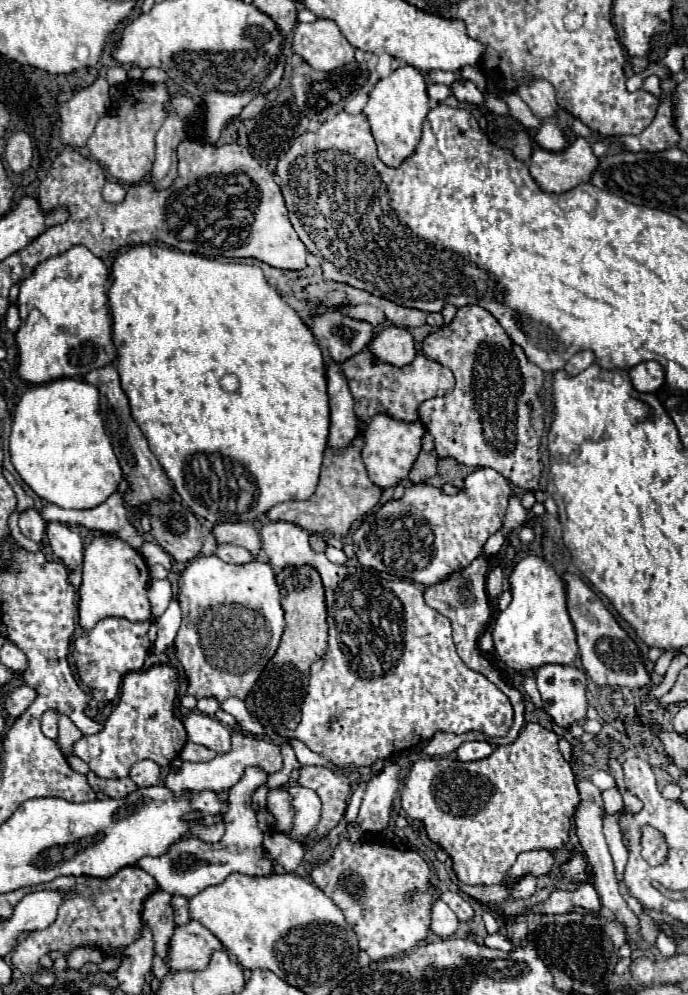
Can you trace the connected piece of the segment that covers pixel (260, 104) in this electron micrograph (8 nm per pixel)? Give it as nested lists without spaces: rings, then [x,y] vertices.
[[[256,95],[256,97],[250,101],[250,105],[242,109],[240,117],[242,117],[242,119],[250,119],[250,117],[256,117],[256,115],[258,115],[258,113],[264,109],[264,105],[266,105],[266,95]]]

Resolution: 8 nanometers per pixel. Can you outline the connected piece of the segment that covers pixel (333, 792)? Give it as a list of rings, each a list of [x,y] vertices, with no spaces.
[[[304,765],[298,777],[298,785],[316,791],[316,795],[322,799],[322,815],[316,829],[306,839],[298,839],[304,849],[312,849],[314,845],[322,843],[328,831],[332,831],[344,817],[346,803],[350,797],[350,779],[342,771]]]

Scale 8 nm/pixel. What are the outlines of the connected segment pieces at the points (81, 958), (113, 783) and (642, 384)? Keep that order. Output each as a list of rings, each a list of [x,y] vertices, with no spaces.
[[[80,945],[74,951],[70,951],[68,955],[58,953],[58,957],[64,957],[68,967],[74,969],[74,971],[78,971],[86,963],[102,963],[106,959],[104,953],[100,949],[96,949],[96,947],[92,947],[92,945]]]
[[[88,773],[86,775],[88,779],[88,785],[98,793],[104,793],[112,799],[124,799],[126,795],[130,795],[132,791],[138,789],[138,785],[130,779],[130,777],[124,777],[124,779],[100,779],[94,773]]]
[[[644,361],[630,369],[630,381],[640,393],[654,393],[664,383],[664,369],[656,361]]]

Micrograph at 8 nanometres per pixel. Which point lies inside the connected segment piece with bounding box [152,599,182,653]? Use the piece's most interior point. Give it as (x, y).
(168, 625)

